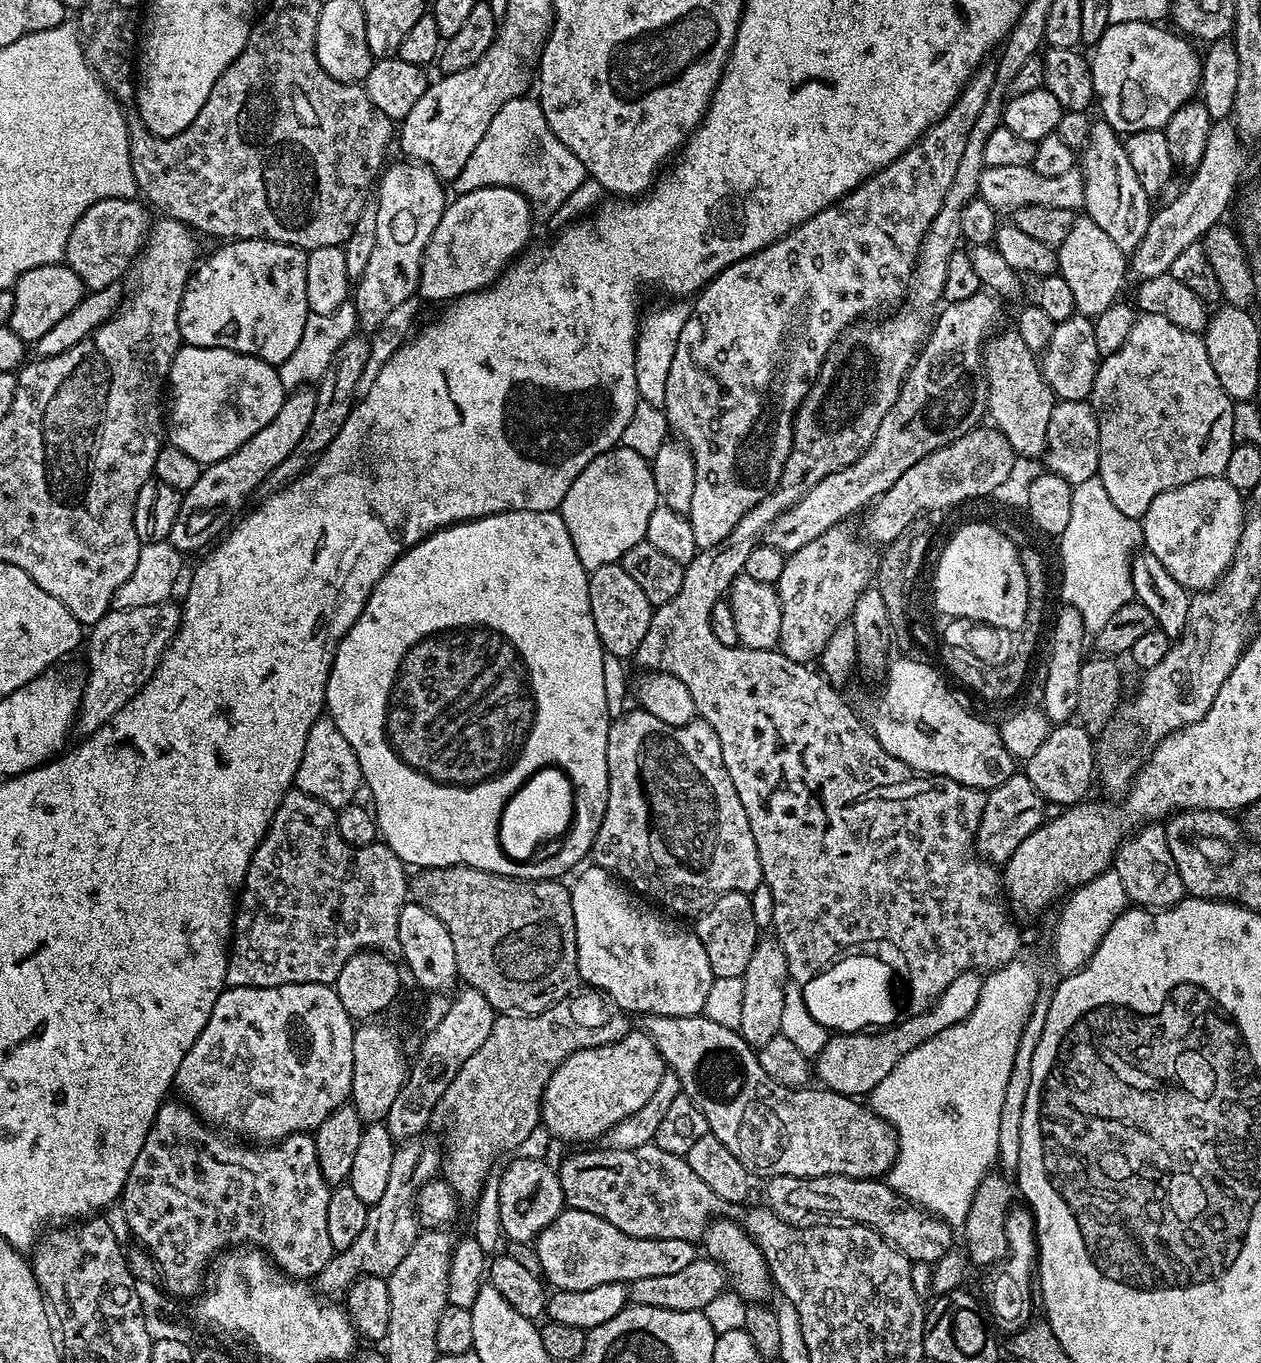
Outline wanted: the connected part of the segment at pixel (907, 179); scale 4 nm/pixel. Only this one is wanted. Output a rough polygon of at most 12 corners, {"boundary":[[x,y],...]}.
{"boundary":[[986,106],[695,297],[663,412],[713,548],[849,324],[903,301]]}

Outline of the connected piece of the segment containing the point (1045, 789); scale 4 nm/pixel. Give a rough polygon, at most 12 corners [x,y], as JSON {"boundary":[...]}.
{"boundary":[[1058,724],[1026,761],[1049,805],[1079,804],[1097,771],[1094,737]]}

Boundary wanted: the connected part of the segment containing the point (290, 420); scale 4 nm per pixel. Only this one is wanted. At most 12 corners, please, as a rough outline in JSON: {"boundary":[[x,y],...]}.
{"boundary":[[316,394],[282,410],[180,497],[168,541],[207,549],[310,426]]}

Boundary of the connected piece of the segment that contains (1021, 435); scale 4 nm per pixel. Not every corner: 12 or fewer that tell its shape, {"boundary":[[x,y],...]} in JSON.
{"boundary":[[1015,330],[984,346],[991,423],[1043,457],[1057,404]]}

